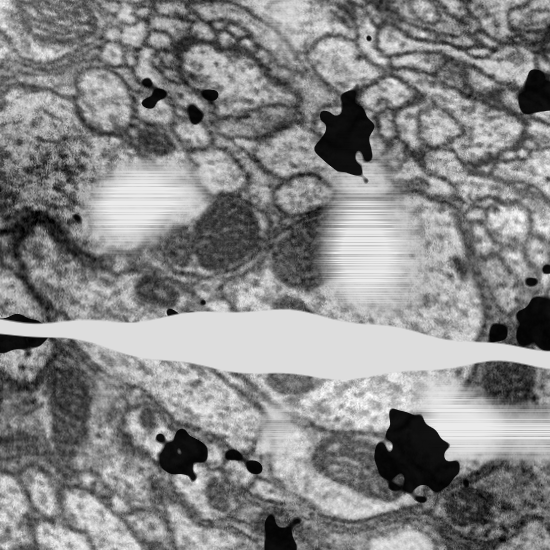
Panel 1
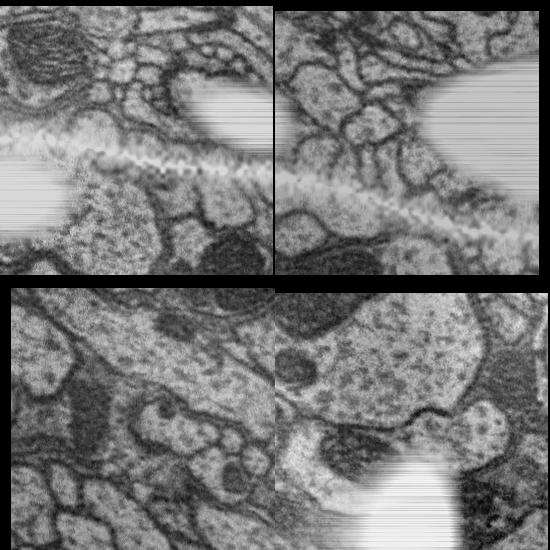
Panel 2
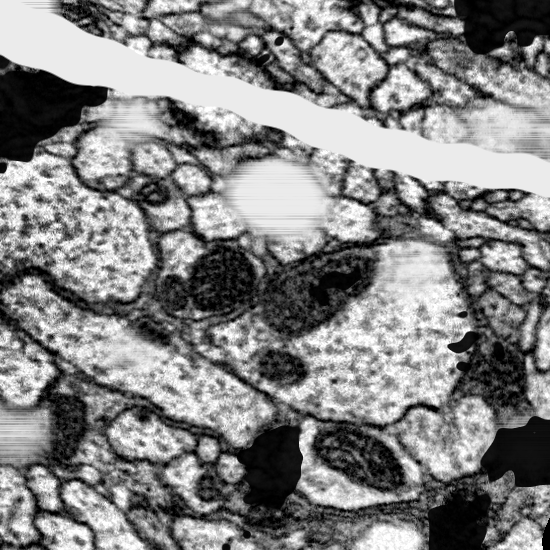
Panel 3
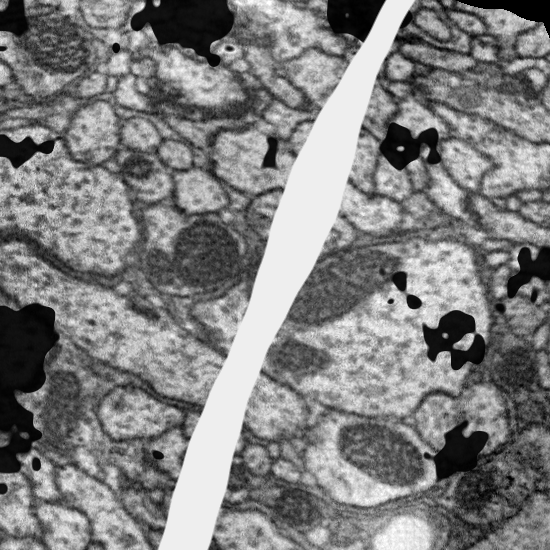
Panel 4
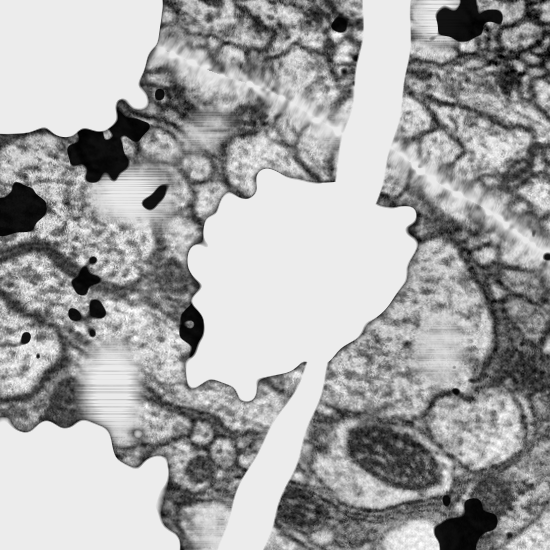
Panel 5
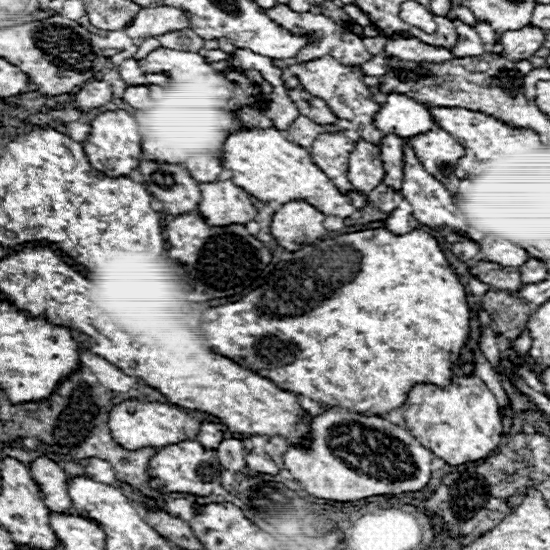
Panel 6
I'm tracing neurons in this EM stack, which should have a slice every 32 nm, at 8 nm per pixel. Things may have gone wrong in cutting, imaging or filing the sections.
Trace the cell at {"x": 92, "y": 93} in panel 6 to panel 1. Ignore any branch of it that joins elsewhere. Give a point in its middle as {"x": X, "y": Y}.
{"x": 113, "y": 53}

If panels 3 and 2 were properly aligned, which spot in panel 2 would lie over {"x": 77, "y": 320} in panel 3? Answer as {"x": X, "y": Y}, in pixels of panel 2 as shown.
{"x": 102, "y": 308}

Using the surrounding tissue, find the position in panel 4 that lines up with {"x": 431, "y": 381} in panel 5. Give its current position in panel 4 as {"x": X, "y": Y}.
{"x": 422, "y": 378}

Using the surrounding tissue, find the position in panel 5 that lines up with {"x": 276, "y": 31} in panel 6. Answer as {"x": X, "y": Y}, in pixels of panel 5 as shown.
{"x": 255, "y": 23}

